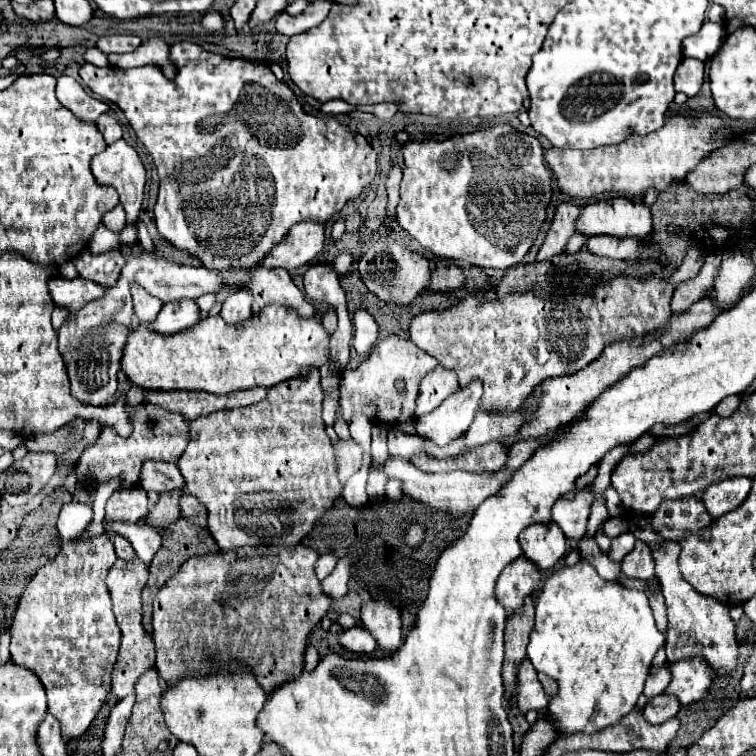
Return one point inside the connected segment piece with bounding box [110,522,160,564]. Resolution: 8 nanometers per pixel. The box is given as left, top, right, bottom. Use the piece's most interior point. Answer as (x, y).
(145, 540)

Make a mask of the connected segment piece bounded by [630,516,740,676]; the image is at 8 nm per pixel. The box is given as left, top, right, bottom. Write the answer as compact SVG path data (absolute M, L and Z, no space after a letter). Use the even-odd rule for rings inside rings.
M640 516L634 520L638 520L638 522L632 522L630 530L634 532L634 536L638 540L646 542L652 548L654 560L656 560L656 578L662 584L662 594L664 594L666 606L668 606L668 632L666 632L668 662L702 656L718 676L732 676L732 672L736 672L740 652L738 652L738 640L736 640L736 626L728 614L728 606L720 604L714 598L698 594L682 578L682 574L678 570L678 548L674 548L674 544L660 538L652 530L650 518L642 520L642 516ZM654 544L662 544L662 548L654 548Z

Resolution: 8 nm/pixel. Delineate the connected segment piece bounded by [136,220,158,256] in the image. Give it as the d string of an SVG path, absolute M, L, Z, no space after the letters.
M138 220L136 222L136 226L138 226L138 242L140 242L140 246L148 252L148 254L158 254L158 248L156 248L156 244L152 242L152 238L150 238L150 234L148 234L148 230L146 230L146 226L144 226L144 222L142 220Z

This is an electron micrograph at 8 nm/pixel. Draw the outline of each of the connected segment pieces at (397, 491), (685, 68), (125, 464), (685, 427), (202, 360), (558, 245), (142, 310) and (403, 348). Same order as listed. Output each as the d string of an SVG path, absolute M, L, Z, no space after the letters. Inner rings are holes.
M389 478L388 484L386 484L386 498L390 498L390 500L402 500L403 496L402 482L397 479Z
M684 58L674 74L676 92L684 92L686 96L696 96L704 82L705 64L694 58Z
M142 402L136 404L136 408L132 404L127 405L126 410L130 412L130 422L132 422L132 434L128 438L122 438L112 426L106 426L100 436L96 438L94 444L90 444L78 464L76 464L76 476L78 476L78 486L74 492L74 500L80 504L88 504L92 506L92 494L94 488L92 484L86 482L86 474L92 474L96 482L108 482L112 478L122 478L122 486L118 488L122 490L134 490L140 484L140 470L142 466L152 460L152 462L178 462L182 452L186 450L188 442L190 442L190 422L180 418L180 414L176 412L168 412L160 406L154 406L152 402Z
M656 424L650 428L652 436L680 436L684 432L690 432L694 428L694 424L678 424L678 426L664 426L664 424Z
M270 304L246 324L226 324L220 316L206 316L194 328L162 336L146 326L128 332L120 368L132 384L146 390L206 390L214 394L238 388L272 386L288 376L306 374L310 366L322 366L330 358L330 334L320 326L320 316L302 318L290 308ZM174 340L188 340L178 342Z
M564 202L556 208L554 222L546 234L544 244L540 246L538 260L548 260L566 248L568 238L574 234L574 224L576 224L580 212L582 212L582 206L578 206L574 202Z
M136 286L132 288L132 298L134 298L134 314L140 318L140 324L150 324L156 320L158 312L162 310L162 302L154 296L150 296L144 288Z
M386 338L378 342L372 350L372 354L354 370L344 370L340 378L340 414L350 424L350 418L354 414L364 414L372 422L376 422L378 410L390 410L396 416L396 426L414 426L416 424L416 398L418 398L418 388L422 378L432 372L440 362L430 356L428 352L416 348L414 342L402 340L402 338ZM398 378L404 378L406 388L404 394L396 392L394 382Z

